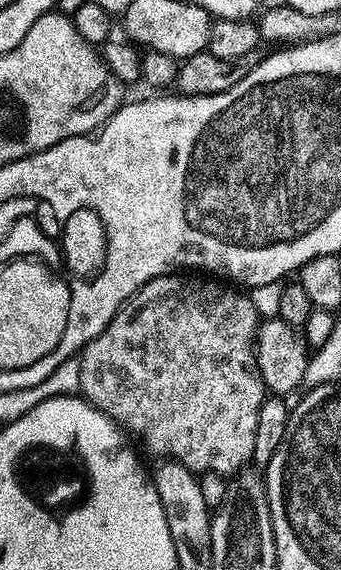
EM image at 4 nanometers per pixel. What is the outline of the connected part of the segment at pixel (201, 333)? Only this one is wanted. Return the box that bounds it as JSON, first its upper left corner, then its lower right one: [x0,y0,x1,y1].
[79,273,266,477]

